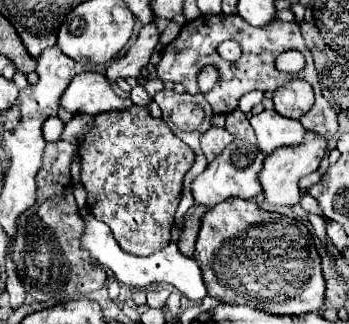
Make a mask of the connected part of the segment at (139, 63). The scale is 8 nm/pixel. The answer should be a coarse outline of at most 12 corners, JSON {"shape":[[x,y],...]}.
{"shape":[[157,16],[143,26],[137,42],[107,68],[107,78],[115,84],[121,78],[143,76],[149,58],[159,44]]}

